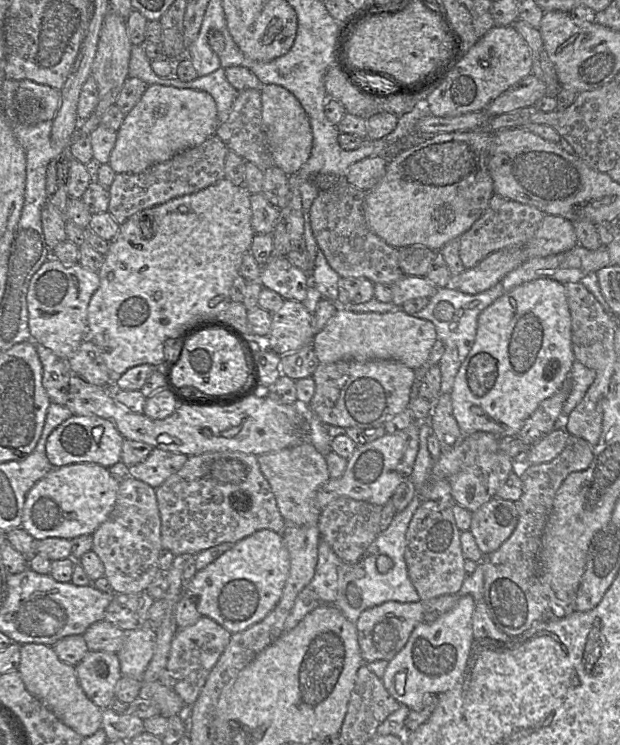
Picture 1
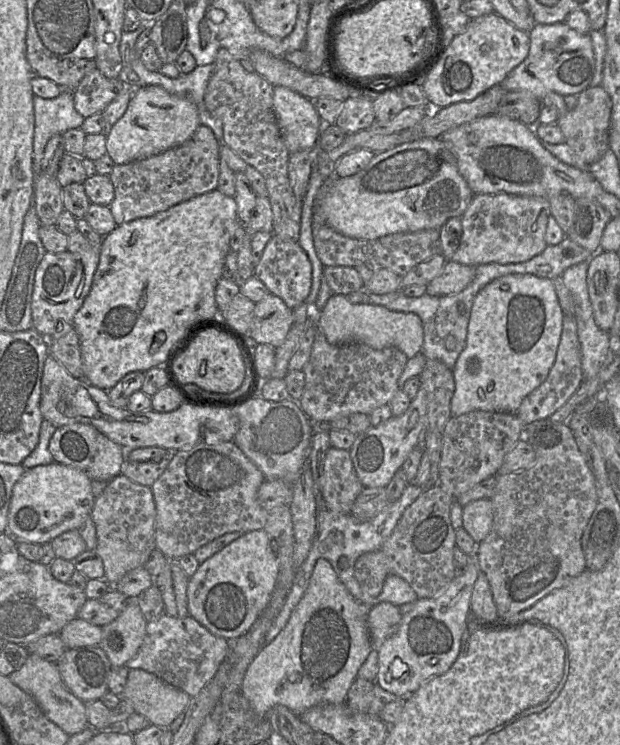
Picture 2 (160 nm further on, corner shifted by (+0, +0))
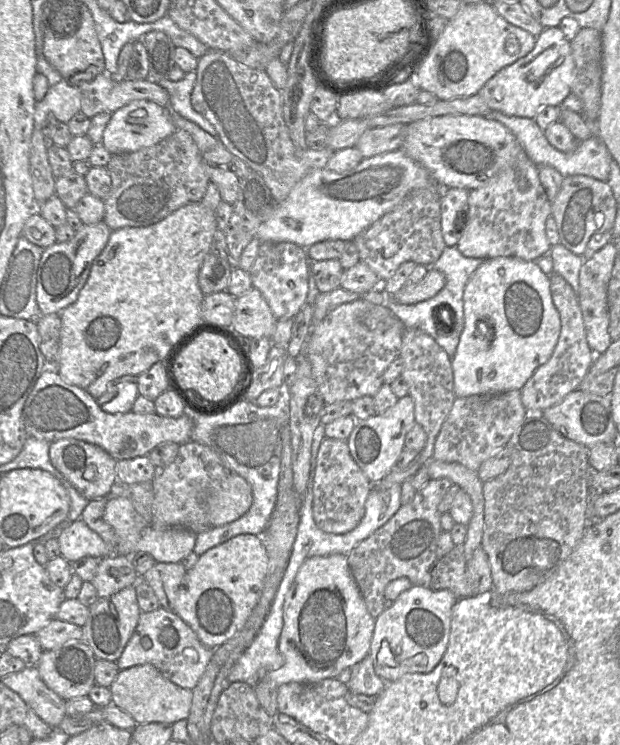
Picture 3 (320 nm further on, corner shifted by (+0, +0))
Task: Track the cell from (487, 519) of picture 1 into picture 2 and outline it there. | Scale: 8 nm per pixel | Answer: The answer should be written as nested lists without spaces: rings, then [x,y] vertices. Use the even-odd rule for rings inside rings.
[[[489,499],[472,501],[463,507],[462,528],[477,544],[489,534],[493,523],[493,513],[493,504]]]

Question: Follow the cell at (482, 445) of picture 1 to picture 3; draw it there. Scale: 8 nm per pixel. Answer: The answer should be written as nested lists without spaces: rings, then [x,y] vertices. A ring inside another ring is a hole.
[[[521,390],[456,397],[436,438],[432,458],[448,463],[459,463],[477,472],[486,459],[506,446],[523,422],[526,413],[527,410],[521,401]]]

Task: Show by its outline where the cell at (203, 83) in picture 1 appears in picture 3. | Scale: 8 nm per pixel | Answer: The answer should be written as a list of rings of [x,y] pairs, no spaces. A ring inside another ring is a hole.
[[[195,70],[186,73],[184,78],[180,81],[163,79],[158,84],[169,93],[169,106],[171,111],[180,114],[191,122],[194,122],[210,135],[218,136],[218,132],[215,127],[192,107],[191,93],[194,89],[196,79],[197,73]]]

